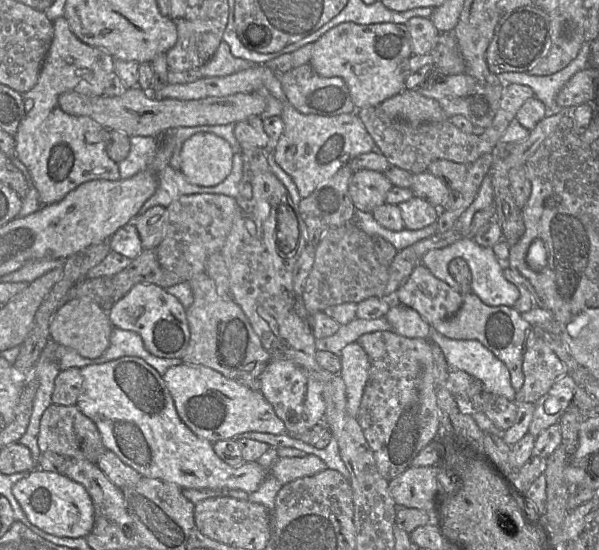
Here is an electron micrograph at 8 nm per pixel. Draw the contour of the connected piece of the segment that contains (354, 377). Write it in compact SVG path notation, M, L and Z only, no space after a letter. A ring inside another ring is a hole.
M357 342L345 346L340 358L342 367L339 374L346 385L346 410L349 415L356 418L368 380L369 359L364 349Z

